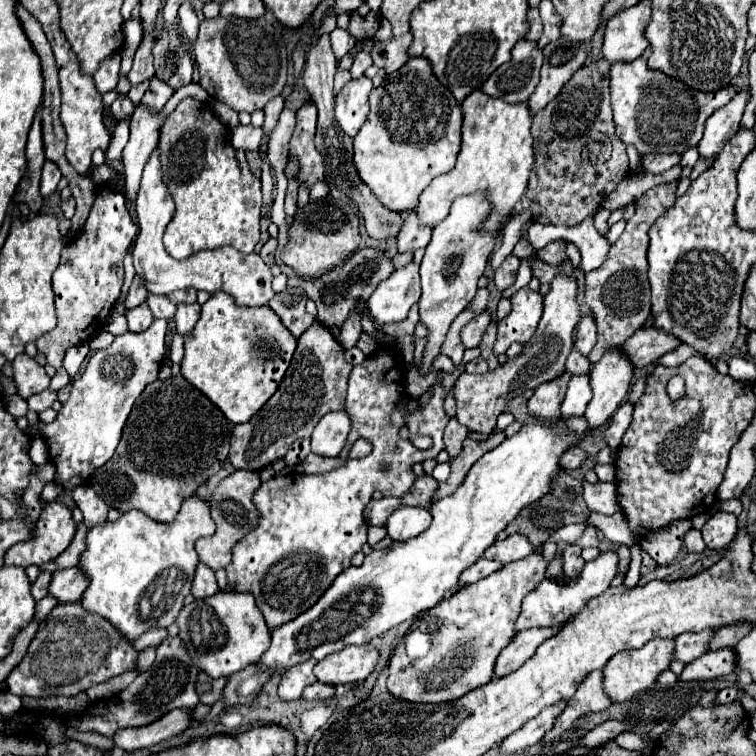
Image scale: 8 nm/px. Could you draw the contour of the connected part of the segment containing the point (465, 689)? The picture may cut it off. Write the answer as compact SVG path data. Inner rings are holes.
M531 553L517 563L505 565L501 571L463 587L453 597L425 611L413 629L427 629L433 639L433 647L425 657L411 659L401 643L393 651L389 663L387 691L411 703L445 703L487 685L493 677L497 653L515 635L513 621L521 611L521 601L541 579L545 579L545 567L545 559L539 553Z

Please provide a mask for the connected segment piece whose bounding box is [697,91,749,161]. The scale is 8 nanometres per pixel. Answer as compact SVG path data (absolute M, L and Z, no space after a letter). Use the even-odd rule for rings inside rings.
M739 91L737 97L733 97L733 103L717 109L717 113L713 113L707 119L703 139L697 145L701 159L711 161L721 153L721 149L725 147L729 137L737 131L737 125L741 121L741 115L743 115L747 101L749 101L749 93Z

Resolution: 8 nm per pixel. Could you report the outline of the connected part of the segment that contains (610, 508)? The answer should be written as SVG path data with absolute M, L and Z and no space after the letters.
M581 479L581 485L583 485L583 499L591 513L615 515L619 511L615 483L601 483L601 481L589 483L587 479Z

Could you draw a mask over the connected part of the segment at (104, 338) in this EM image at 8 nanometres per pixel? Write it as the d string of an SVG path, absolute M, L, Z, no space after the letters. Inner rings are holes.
M99 331L97 335L93 335L93 337L89 339L89 347L91 347L91 349L105 349L105 347L109 347L111 343L113 343L113 335L107 333L107 331Z

